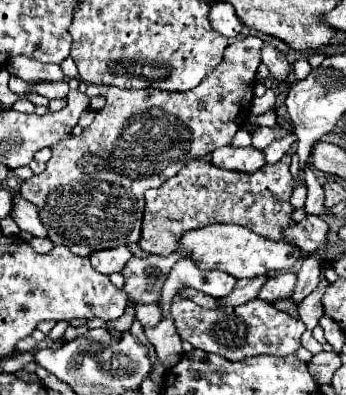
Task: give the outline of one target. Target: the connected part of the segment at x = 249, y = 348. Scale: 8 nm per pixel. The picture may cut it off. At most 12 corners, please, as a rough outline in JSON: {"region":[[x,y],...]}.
{"region":[[177,291],[193,347],[243,361],[293,355],[303,321],[261,299],[203,309]]}

